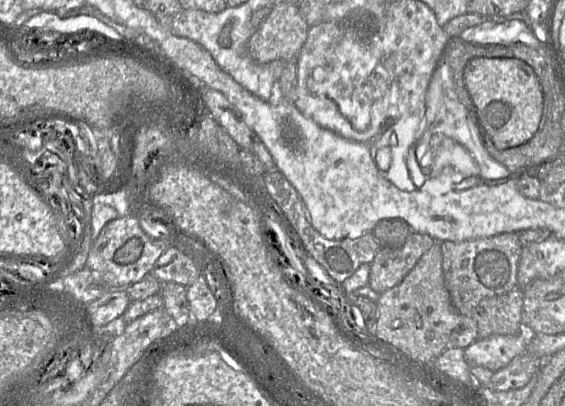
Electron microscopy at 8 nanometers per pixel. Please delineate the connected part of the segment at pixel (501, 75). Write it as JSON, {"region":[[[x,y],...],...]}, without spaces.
{"region":[[[480,57],[467,63],[464,82],[470,94],[471,110],[475,113],[481,136],[487,134],[494,145],[505,150],[528,142],[538,131],[543,113],[543,94],[533,69],[520,60],[502,61]]]}

